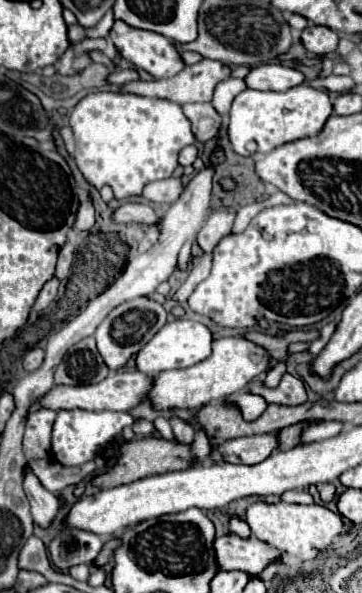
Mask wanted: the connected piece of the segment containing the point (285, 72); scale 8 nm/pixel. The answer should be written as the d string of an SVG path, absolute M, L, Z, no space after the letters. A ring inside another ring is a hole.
M269 63L251 67L249 75L245 77L249 89L263 89L263 91L287 91L303 83L303 75L297 69L283 67L281 63Z

